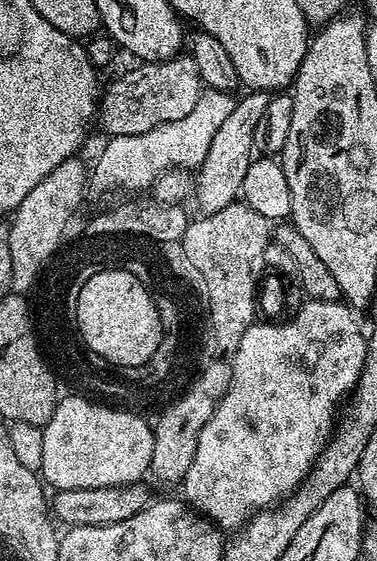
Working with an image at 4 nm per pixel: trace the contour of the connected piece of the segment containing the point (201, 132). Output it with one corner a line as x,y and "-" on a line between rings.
205,88
194,111
174,123
162,123
142,135
118,135
105,140
104,150
96,157
96,166
90,169
90,189
96,193
108,193
111,189
144,189
151,190
156,180
172,169
195,171
200,168
206,151
218,126
234,111
237,98
232,93
223,93
217,89

